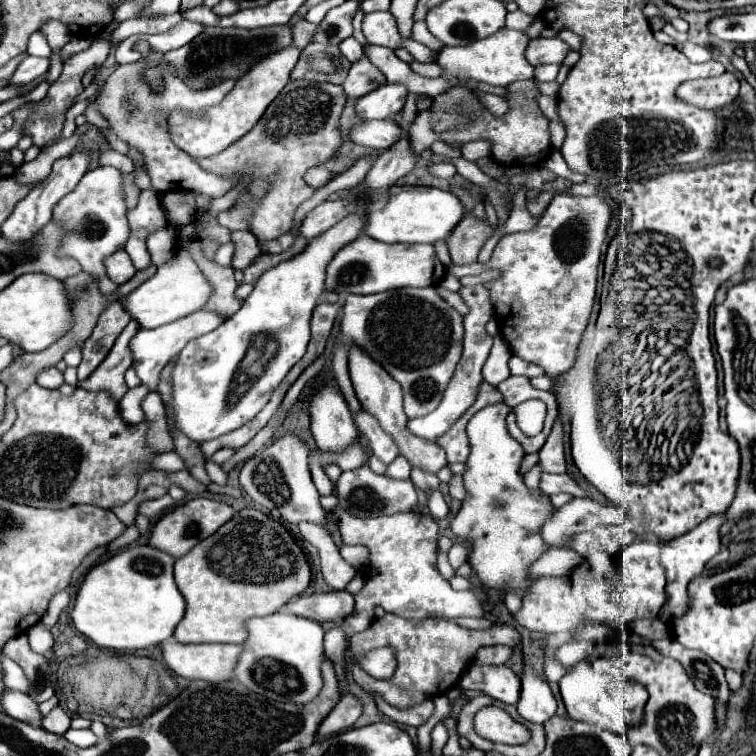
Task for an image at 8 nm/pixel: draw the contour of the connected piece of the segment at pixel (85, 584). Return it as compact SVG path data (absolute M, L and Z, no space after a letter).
M129 546L93 566L79 584L75 606L71 610L71 620L75 628L95 642L103 650L141 650L157 646L173 636L175 626L185 614L185 600L173 580L173 562L175 558L157 550L153 546Z

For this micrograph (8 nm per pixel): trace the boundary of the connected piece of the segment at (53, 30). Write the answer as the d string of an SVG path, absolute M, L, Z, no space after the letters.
M47 22L41 32L47 36L47 42L49 46L55 50L55 48L63 48L69 40L71 40L71 34L69 34L69 28L61 22Z

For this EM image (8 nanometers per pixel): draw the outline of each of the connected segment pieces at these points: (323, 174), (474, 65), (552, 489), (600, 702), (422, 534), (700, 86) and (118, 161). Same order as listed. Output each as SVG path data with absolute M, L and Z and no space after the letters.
M323 166L309 169L304 176L306 183L315 189L324 186L332 178L333 174Z
M501 28L495 34L481 38L481 40L475 40L467 46L445 46L437 56L437 64L441 64L445 68L443 76L451 78L451 82L477 80L477 82L505 88L507 84L511 84L515 80L533 78L533 66L525 58L525 50L527 50L529 40L531 38L525 32Z
M541 474L541 490L549 496L565 492L573 498L585 498L587 492L569 474Z
M581 660L569 670L569 674L561 678L559 688L568 716L573 720L595 724L602 730L611 730L621 736L627 736L627 730L631 726L639 726L643 722L643 712L649 694L637 680L631 680L627 671L624 671L624 680L613 680L605 674L597 674L587 660Z
M345 510L337 512L339 528L345 544L363 544L371 552L371 564L367 574L365 588L355 594L355 614L345 618L345 622L325 634L325 654L331 662L341 662L347 650L347 640L351 634L369 628L373 622L373 608L383 606L387 612L401 614L405 618L427 618L431 614L443 616L469 616L485 618L487 610L483 602L473 592L453 590L451 584L439 574L435 564L437 552L437 522L421 512L393 514L393 516L375 516L359 518L345 516Z
M725 72L717 78L701 78L693 82L683 82L677 92L685 102L693 102L693 106L705 106L709 110L723 108L739 94L739 80L735 74Z
M115 150L103 152L99 164L101 164L101 166L117 166L117 168L123 170L123 172L133 172L133 162L131 162L131 158L127 158L125 154L119 154L119 152L115 152Z

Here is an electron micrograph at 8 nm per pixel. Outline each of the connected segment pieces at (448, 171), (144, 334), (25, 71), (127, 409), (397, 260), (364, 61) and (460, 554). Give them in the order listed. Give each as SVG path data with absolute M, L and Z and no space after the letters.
M429 164L429 174L437 176L437 178L453 178L457 174L453 164Z
M199 310L199 312L193 312L185 318L179 318L175 322L169 322L169 324L163 324L161 328L153 328L153 330L145 330L141 328L129 342L129 348L131 348L131 354L133 354L133 368L137 372L137 376L141 378L143 384L147 384L151 390L157 390L157 384L159 384L159 374L161 370L167 366L167 362L171 358L175 358L189 340L193 338L199 338L211 330L215 330L219 324L223 322L223 318L219 314L213 314L213 312L205 312L205 310Z
M27 56L11 76L11 86L26 85L49 70L50 59L36 56Z
M137 386L137 388L131 388L123 398L121 398L121 414L123 414L123 418L127 420L127 422L131 422L131 424L139 424L139 422L143 422L143 418L145 418L145 414L143 414L143 410L141 410L141 402L145 400L143 396L145 394L149 394L151 390L147 388L147 386Z
M369 236L345 244L327 266L325 292L347 294L377 294L385 290L397 290L405 286L435 286L445 274L441 262L437 262L435 250L429 244L385 244Z
M363 56L361 60L353 62L349 76L343 82L343 90L349 98L361 98L381 84L385 84L385 76L373 66L373 62L369 62L367 56Z
M463 540L455 542L455 544L451 546L451 550L449 550L449 562L451 562L451 566L453 566L455 570L467 560L467 556L469 556L469 544L463 542Z

